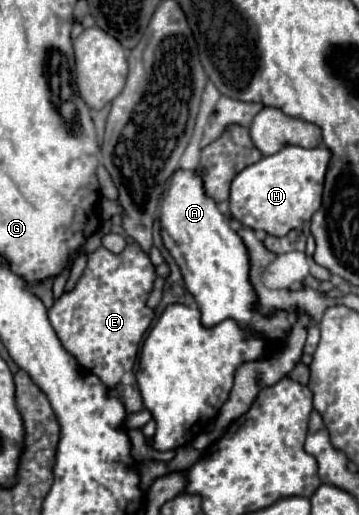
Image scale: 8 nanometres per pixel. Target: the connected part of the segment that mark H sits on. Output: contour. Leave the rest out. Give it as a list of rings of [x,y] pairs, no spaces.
[[[285,146],[283,150],[263,156],[259,162],[247,166],[231,184],[229,214],[251,230],[265,230],[271,236],[285,236],[289,230],[299,230],[303,222],[321,206],[323,182],[329,168],[331,152],[325,146],[301,148]]]

